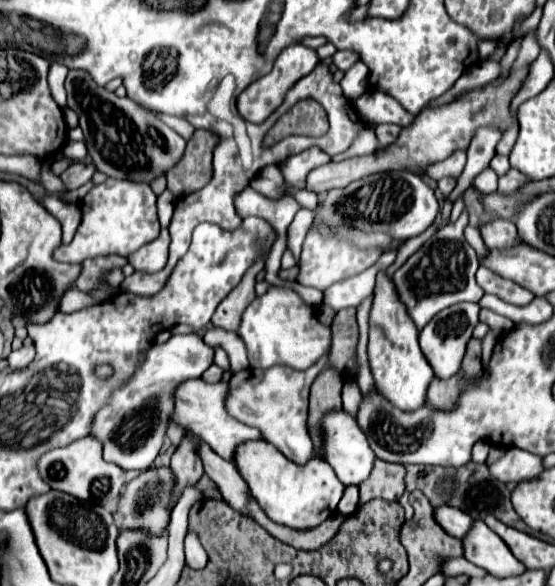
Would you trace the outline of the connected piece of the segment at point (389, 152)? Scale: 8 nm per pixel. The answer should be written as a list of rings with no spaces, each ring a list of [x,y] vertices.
[[[528,69],[510,73],[504,81],[494,81],[494,85],[486,85],[484,89],[478,89],[474,93],[466,93],[464,97],[456,99],[450,105],[434,107],[434,109],[422,109],[420,117],[410,127],[404,127],[398,141],[390,147],[386,147],[382,153],[372,153],[364,157],[350,157],[340,163],[326,163],[314,171],[308,173],[306,177],[306,189],[314,193],[326,193],[334,187],[346,187],[348,183],[362,179],[366,175],[378,173],[378,171],[414,171],[420,175],[420,171],[436,161],[448,159],[456,149],[466,149],[474,131],[482,125],[498,125],[502,131],[512,123],[510,115],[510,99],[516,95],[520,89]]]

